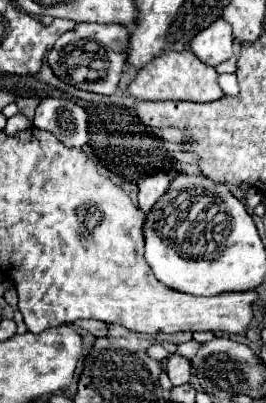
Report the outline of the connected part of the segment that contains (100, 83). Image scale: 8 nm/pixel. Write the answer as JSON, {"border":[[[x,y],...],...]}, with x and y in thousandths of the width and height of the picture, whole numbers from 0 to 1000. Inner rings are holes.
{"border":[[[282,60],[274,74],[244,79],[199,114],[177,139],[199,179],[252,208],[365,228],[365,233],[425,233],[440,223],[455,179],[470,169],[470,144],[485,129],[485,74],[455,60]]]}

